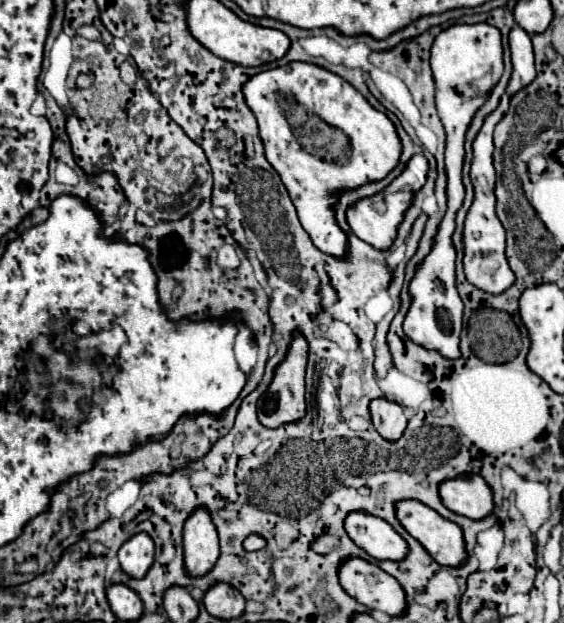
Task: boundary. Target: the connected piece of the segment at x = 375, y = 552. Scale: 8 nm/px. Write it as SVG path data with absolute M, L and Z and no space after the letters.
M355 511L345 519L345 527L353 543L377 561L403 561L409 553L407 541L379 517Z

